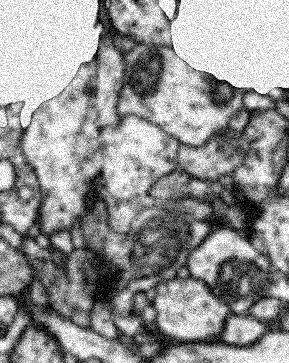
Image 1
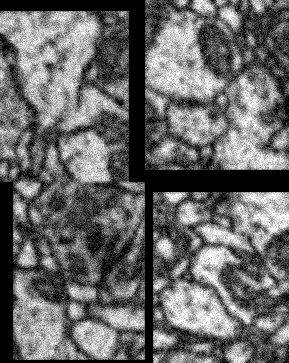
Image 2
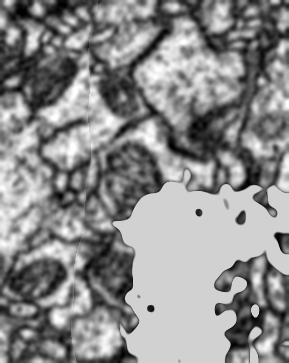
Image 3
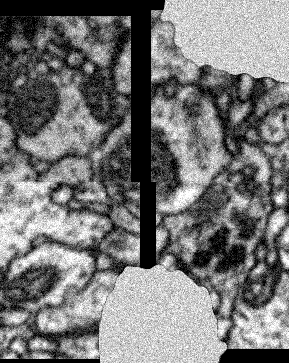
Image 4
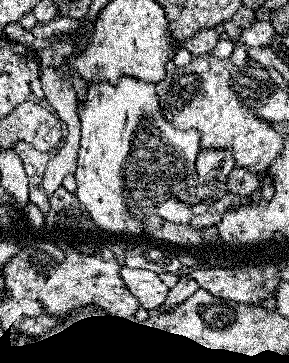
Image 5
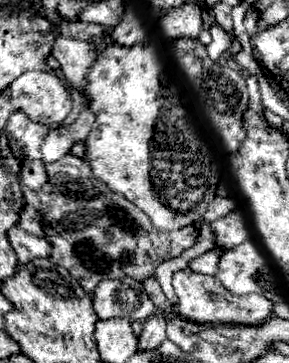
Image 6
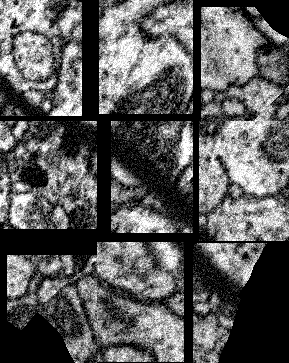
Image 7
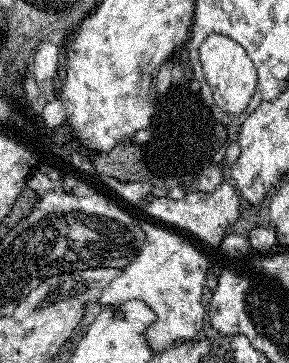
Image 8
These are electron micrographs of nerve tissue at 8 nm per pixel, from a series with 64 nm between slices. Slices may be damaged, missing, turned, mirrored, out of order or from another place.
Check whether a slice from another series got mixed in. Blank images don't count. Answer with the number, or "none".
8

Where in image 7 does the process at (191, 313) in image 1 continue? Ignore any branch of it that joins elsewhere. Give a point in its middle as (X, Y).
(113, 256)

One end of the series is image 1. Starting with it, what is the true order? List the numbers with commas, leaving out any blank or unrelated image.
1, 2, 3, 4, 5, 6, 7

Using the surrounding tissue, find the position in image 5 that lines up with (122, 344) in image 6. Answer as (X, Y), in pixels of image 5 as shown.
(155, 289)

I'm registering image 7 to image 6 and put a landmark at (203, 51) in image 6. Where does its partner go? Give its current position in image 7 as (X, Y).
(276, 112)

